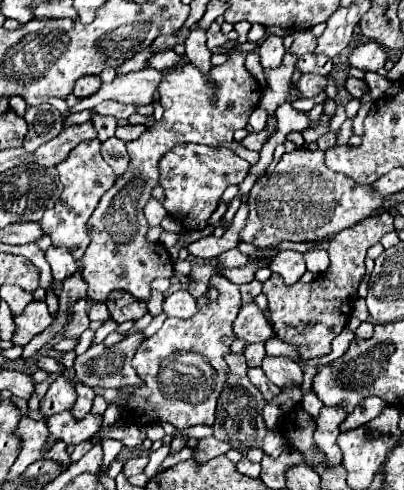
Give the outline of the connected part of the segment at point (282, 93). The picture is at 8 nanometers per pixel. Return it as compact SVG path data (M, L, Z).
M290 52L284 56L282 66L278 66L276 70L264 70L266 74L266 88L262 92L260 98L260 108L268 112L268 118L276 116L276 108L284 102L288 102L290 96L290 76L294 72L294 64L296 64L296 56L292 56Z

